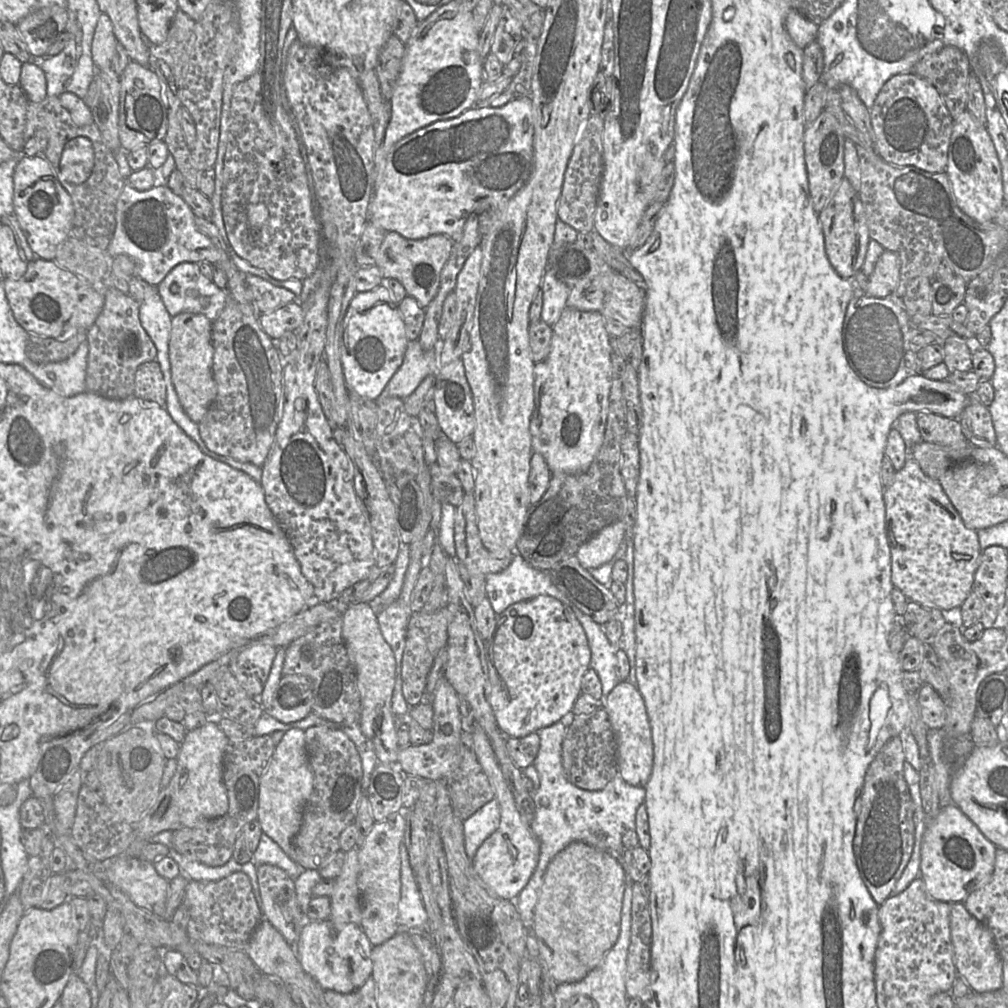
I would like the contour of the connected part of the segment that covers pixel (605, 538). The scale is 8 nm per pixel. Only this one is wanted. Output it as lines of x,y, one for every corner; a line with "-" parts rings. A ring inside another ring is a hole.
620,520
594,535
576,553
580,564
591,570
609,562
625,538
626,524

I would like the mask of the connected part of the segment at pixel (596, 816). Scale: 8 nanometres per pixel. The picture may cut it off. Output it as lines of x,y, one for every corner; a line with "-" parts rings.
570,717
539,730
540,748
534,760
540,786
533,796
535,815
530,826
540,843
537,866
527,885
514,900
516,908
527,926
532,926
535,908
548,865
552,859
572,842
584,842
613,856
625,869
622,843
624,833
635,831
637,808
645,801
645,788
626,783
619,775
605,788
587,791
572,784
565,776
562,766
562,743

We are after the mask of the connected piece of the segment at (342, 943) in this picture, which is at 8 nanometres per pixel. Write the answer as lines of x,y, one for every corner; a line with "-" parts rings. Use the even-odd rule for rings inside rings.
329,919
308,921
297,942
291,946
303,970
324,990
350,993
359,989
371,977
373,945
356,924
335,925

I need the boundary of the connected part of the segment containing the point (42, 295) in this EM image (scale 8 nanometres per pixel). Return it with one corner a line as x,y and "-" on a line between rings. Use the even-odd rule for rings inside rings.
36,258
18,280
5,278
6,298
16,322
28,335
68,338
79,330
88,330
103,310
104,289
98,290
82,278
60,268
54,260

